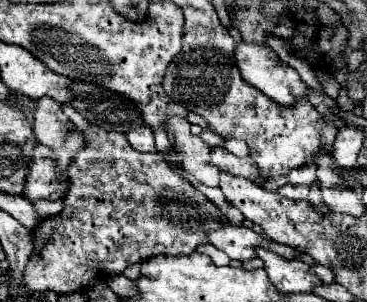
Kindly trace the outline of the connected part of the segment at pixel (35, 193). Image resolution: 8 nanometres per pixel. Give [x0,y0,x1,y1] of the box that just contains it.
[24,145,68,201]

